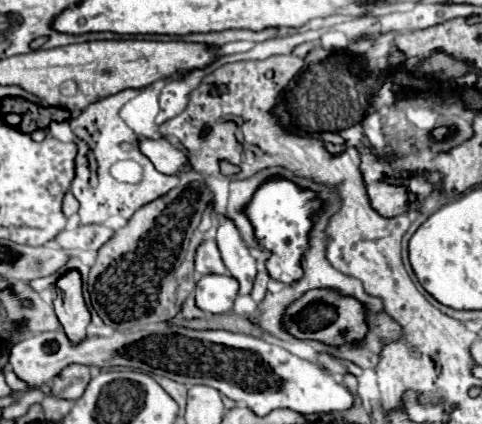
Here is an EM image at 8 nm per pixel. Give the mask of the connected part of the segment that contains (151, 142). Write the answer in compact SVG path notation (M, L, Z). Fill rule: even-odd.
M142 137L142 139L138 139L138 145L140 145L140 151L154 163L154 167L160 173L180 175L180 173L188 173L192 169L186 153L180 151L178 147L174 147L166 137L160 137L160 139Z

